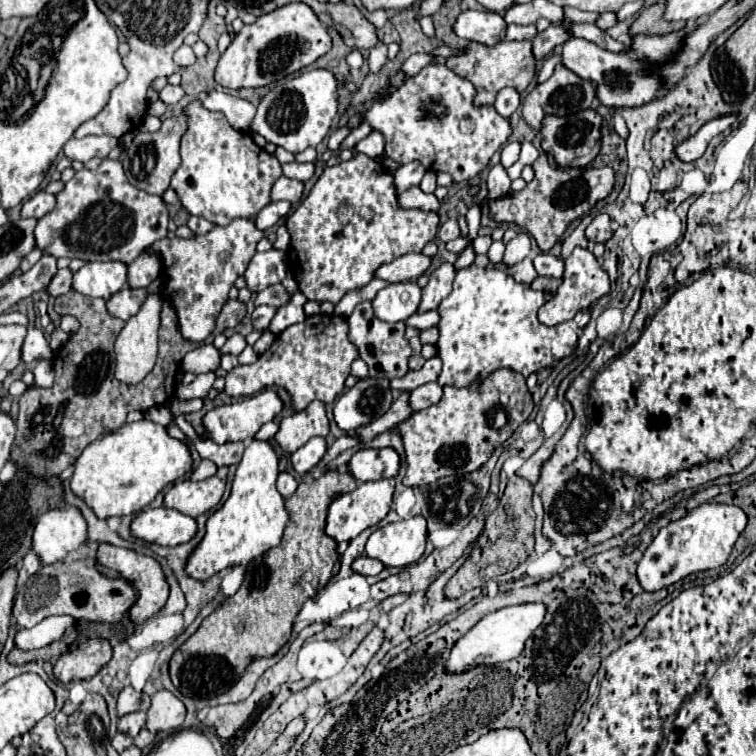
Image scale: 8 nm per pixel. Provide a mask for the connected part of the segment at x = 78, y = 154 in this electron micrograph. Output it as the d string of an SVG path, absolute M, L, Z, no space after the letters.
M99 135L99 137L83 137L83 139L77 139L77 137L71 137L65 147L63 147L63 153L65 157L69 157L71 161L77 159L77 161L89 161L93 157L101 157L105 159L109 155L109 151L117 145L117 139L115 137L109 137L109 135Z

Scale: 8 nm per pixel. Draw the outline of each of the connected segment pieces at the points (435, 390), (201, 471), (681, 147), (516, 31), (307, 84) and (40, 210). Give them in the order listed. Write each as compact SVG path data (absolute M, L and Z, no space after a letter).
M425 383L409 393L409 407L417 413L429 405L435 405L441 399L443 391L439 383Z
M203 459L201 463L199 463L199 467L197 469L193 469L193 473L191 473L191 481L203 481L203 479L207 479L207 477L213 477L217 473L217 467L211 463L211 461L207 461L207 459Z
M727 113L727 115L719 115L717 119L711 119L695 135L691 135L689 139L685 139L685 143L679 143L675 147L675 157L681 159L681 161L685 161L685 163L697 161L705 153L709 141L715 135L723 133L725 129L729 129L735 123L735 119L737 119L737 113Z
M507 25L505 39L533 39L535 37L535 25Z
M311 69L265 93L257 107L251 129L261 133L269 143L275 143L291 153L299 153L307 147L317 147L325 139L335 115L337 81L333 73L327 69Z
M39 191L39 193L35 193L33 197L29 197L29 199L23 203L21 217L23 217L23 219L27 219L27 217L41 219L41 217L47 215L53 207L55 207L55 195L45 193L45 191Z

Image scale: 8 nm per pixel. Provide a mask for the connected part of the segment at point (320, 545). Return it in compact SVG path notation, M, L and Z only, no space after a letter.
M325 471L319 479L313 481L301 481L295 495L285 501L287 513L289 513L289 523L285 527L283 539L277 547L269 549L265 555L257 557L245 573L243 585L239 591L223 601L223 605L213 611L201 627L175 651L169 673L173 685L191 699L213 699L217 695L223 695L229 691L243 675L247 665L257 659L257 657L271 657L275 655L291 637L291 625L295 615L301 611L303 603L313 597L319 589L319 585L327 585L327 581L333 577L333 567L339 561L339 551L337 543L333 537L325 533L325 517L327 517L327 507L331 501L343 493L349 493L357 487L357 481L353 479L351 473L339 473L339 471Z

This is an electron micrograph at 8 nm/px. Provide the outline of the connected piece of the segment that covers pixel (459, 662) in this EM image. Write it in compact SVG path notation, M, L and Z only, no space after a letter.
M527 603L527 605L505 607L485 615L451 647L449 659L445 661L445 673L463 673L477 665L493 665L499 661L515 659L523 651L523 645L529 639L529 635L543 623L545 611L547 607L541 603Z

